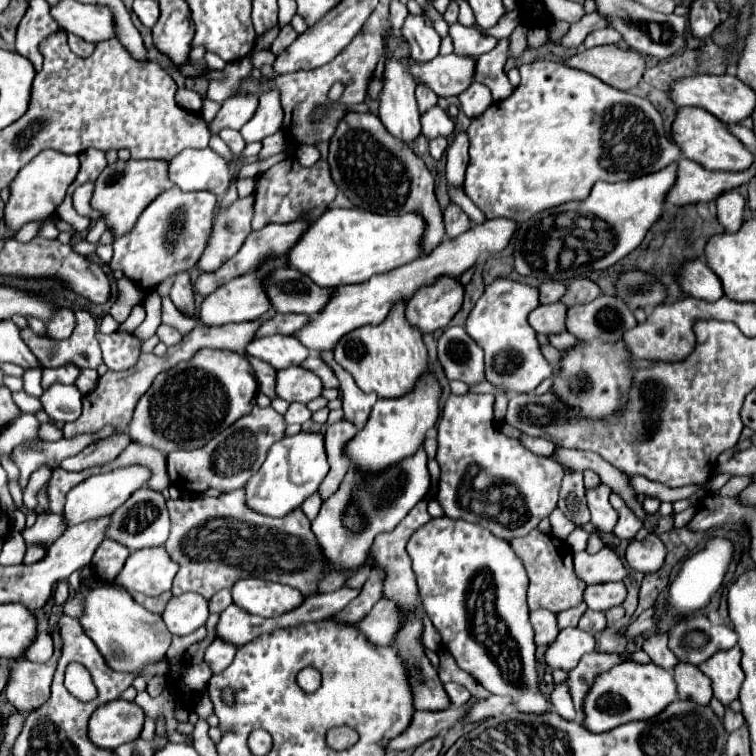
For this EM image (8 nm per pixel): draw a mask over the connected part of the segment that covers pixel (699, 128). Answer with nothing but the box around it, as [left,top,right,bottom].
[671,107,755,171]

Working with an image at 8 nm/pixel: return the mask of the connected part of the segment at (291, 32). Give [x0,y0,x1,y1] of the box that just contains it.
[271,23,297,55]

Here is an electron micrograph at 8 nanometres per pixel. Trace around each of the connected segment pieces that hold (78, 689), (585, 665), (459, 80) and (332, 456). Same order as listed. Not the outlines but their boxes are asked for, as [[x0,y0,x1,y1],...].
[[65,663,97,701],[565,651,623,727],[407,53,475,97],[319,421,357,499]]

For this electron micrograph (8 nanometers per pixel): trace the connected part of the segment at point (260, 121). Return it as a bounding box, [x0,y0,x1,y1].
[241,85,283,143]

